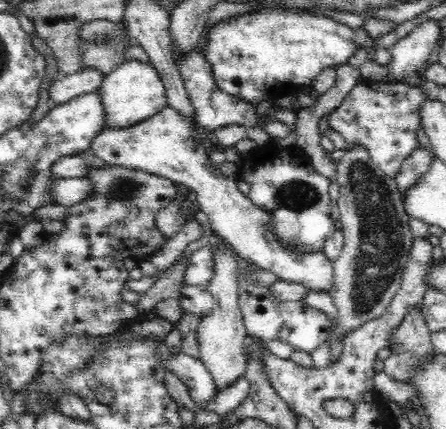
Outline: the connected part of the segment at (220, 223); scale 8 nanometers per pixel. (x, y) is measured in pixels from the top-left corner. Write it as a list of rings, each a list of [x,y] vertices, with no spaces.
[[[167,106],[159,114],[138,124],[123,128],[104,128],[91,139],[88,150],[111,167],[141,169],[167,178],[175,184],[187,186],[198,195],[197,211],[201,211],[209,219],[211,234],[223,238],[241,260],[247,260],[251,265],[271,272],[277,281],[301,285],[309,293],[334,296],[334,264],[327,261],[321,251],[299,254],[289,247],[283,247],[275,238],[271,215],[240,193],[234,178],[226,177],[220,169],[214,168],[202,146],[198,146],[198,134],[194,134],[190,119],[183,118],[177,110]]]

